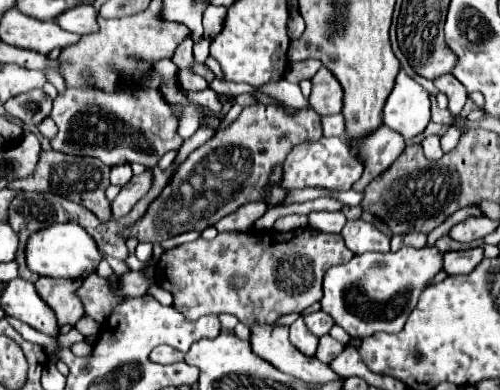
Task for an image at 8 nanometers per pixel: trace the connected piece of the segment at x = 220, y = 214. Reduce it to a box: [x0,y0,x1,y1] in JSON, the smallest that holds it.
[123,103,323,245]

